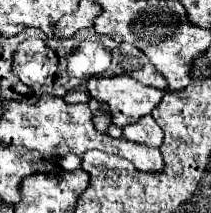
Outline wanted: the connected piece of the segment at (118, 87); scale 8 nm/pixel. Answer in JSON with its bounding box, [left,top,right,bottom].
[87,75,165,127]

